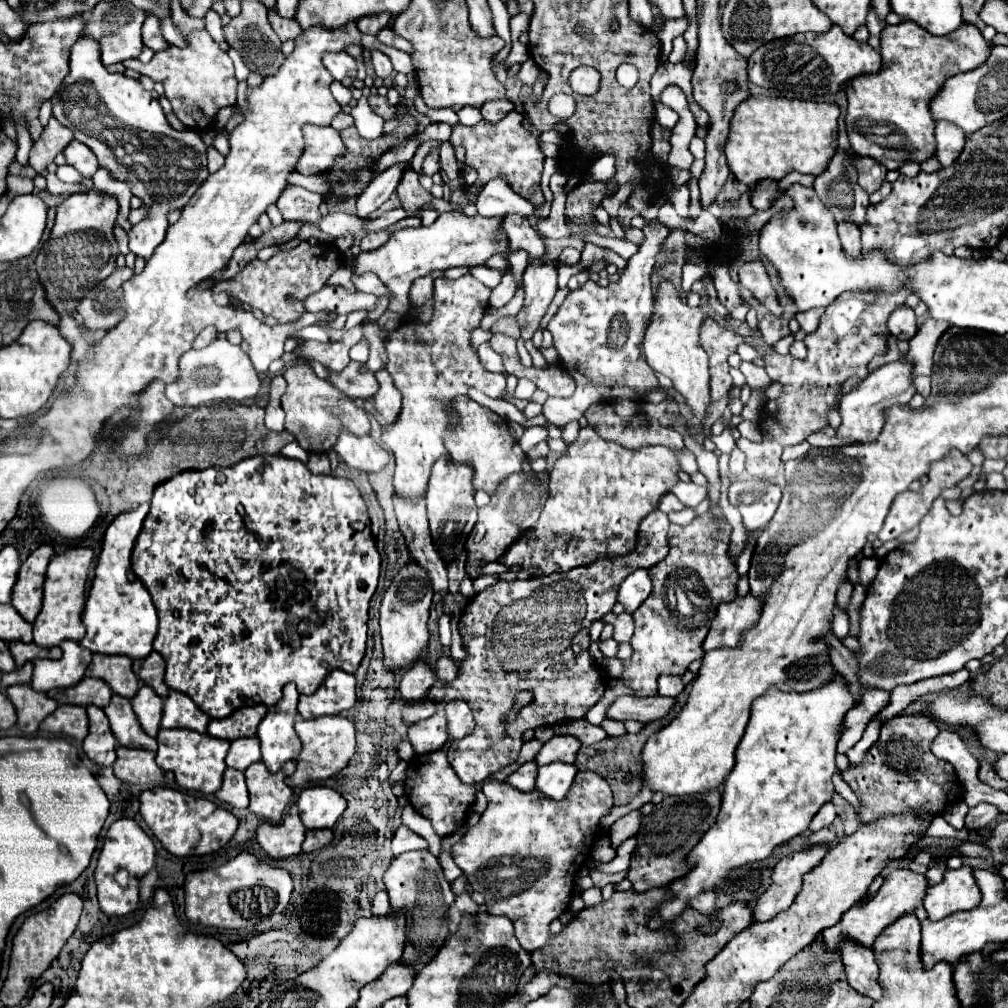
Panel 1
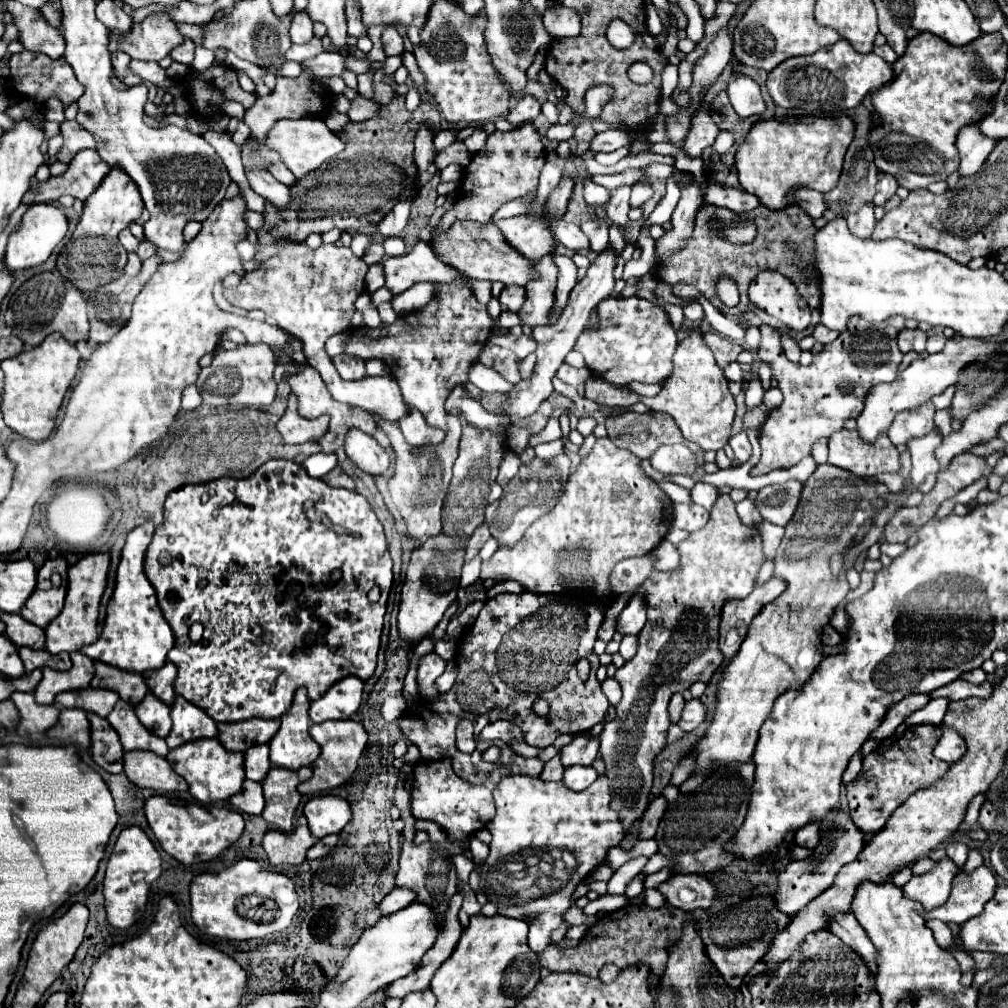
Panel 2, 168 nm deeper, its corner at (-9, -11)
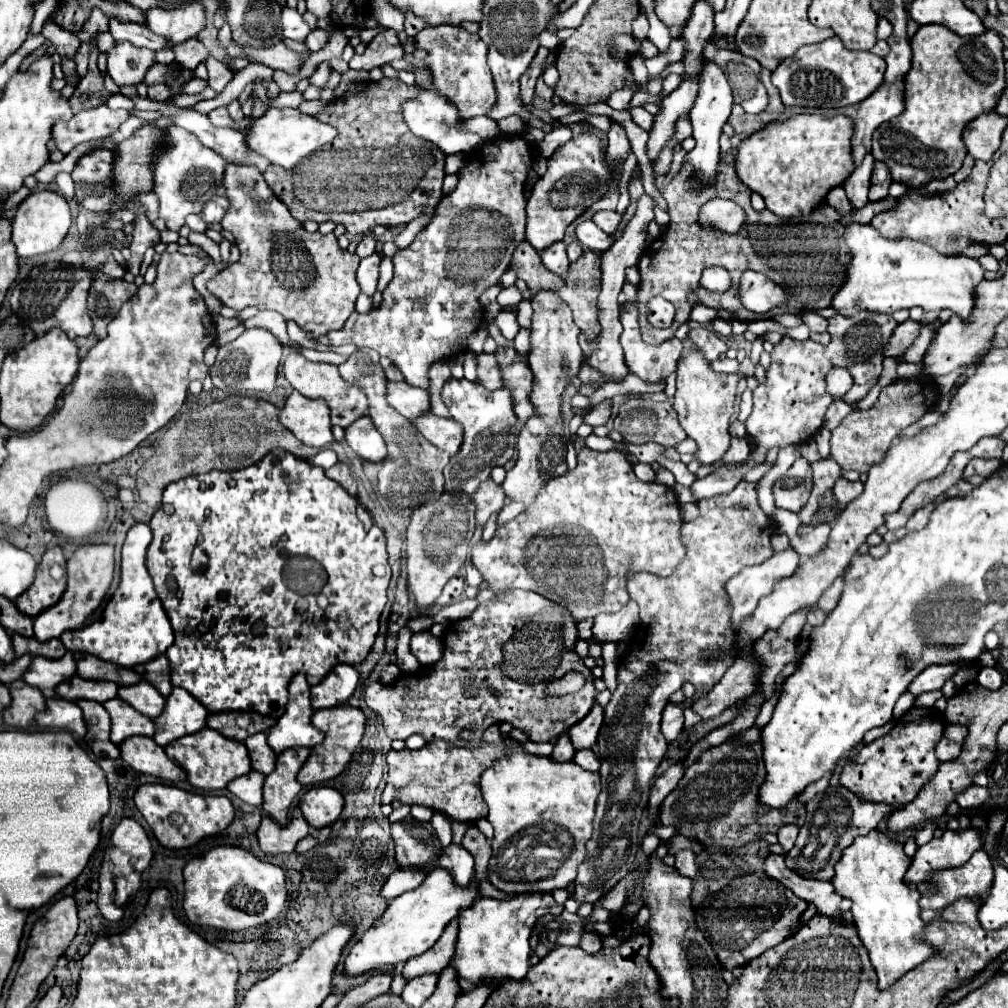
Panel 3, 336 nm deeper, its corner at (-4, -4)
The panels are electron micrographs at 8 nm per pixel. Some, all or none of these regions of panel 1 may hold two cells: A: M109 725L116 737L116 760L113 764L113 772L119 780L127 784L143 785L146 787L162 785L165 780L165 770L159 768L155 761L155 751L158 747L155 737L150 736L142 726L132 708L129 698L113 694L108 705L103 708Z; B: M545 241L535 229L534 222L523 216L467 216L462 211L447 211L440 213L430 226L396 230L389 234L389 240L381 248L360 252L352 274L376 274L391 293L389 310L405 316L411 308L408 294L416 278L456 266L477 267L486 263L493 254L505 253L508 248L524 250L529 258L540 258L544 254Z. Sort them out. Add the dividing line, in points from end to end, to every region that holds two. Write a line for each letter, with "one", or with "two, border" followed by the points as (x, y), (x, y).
A: two, border (117, 745), (144, 747), (154, 751)
B: two, border (505, 216), (501, 222), (501, 228), (506, 234), (509, 247)

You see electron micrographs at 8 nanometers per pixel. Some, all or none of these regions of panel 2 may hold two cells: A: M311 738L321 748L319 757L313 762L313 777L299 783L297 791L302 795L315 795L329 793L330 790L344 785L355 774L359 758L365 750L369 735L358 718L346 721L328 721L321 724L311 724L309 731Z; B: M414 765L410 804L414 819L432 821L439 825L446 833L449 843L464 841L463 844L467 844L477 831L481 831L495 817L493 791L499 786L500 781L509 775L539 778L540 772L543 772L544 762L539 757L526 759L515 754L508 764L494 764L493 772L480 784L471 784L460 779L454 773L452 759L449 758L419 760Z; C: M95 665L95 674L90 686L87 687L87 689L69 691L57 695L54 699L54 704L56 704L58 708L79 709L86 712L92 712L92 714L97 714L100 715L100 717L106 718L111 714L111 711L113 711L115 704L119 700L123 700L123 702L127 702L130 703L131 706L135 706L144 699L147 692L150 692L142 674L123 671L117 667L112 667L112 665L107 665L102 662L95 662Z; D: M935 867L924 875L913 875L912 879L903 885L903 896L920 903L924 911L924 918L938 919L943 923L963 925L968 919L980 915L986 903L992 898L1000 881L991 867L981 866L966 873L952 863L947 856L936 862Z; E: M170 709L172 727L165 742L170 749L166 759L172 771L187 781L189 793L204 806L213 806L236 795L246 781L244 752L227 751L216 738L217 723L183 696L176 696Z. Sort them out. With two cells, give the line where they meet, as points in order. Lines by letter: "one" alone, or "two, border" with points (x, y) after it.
A: one
B: one
C: two, border (89, 686), (112, 690), (120, 699)
D: two, border (960, 871), (951, 879), (948, 898), (942, 904), (926, 911)
E: two, border (215, 738), (195, 738), (170, 749)

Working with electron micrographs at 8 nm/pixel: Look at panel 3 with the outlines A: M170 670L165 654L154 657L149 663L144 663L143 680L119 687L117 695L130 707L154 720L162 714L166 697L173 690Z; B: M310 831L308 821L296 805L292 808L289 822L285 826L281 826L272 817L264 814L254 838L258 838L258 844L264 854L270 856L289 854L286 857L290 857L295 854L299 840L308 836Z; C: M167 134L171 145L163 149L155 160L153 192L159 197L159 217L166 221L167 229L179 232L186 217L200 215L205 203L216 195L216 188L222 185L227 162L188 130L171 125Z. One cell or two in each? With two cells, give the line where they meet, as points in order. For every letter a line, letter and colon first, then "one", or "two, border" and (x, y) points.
A: two, border (143, 679), (151, 683), (165, 699)
B: one
C: one

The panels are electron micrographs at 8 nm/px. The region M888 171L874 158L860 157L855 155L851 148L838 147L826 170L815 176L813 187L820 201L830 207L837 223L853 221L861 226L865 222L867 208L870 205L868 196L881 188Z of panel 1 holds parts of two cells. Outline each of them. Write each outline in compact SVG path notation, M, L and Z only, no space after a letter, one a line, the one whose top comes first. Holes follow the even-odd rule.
M838 147L834 157L831 157L826 170L819 176L815 176L816 180L814 180L813 187L820 201L830 207L837 223L853 221L861 226L865 222L870 201L868 200L869 194L858 184L858 173L855 164L853 164L854 157L855 153L851 148Z
M855 155L853 164L855 164L858 173L858 184L863 190L869 195L877 192L884 183L889 170L880 162L870 157Z

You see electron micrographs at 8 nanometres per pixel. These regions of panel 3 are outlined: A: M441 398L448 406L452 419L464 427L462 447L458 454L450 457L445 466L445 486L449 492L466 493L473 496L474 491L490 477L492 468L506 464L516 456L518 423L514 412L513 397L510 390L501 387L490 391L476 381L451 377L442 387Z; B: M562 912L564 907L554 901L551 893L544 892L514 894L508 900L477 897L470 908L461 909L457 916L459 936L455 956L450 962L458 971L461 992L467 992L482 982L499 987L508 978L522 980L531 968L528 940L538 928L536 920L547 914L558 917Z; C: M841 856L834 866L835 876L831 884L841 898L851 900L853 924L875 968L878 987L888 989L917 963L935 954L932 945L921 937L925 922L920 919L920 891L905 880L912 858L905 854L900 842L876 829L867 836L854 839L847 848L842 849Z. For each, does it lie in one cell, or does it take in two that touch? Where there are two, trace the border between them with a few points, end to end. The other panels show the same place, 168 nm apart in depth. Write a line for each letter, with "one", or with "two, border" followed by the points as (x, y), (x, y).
A: one
B: one
C: one

